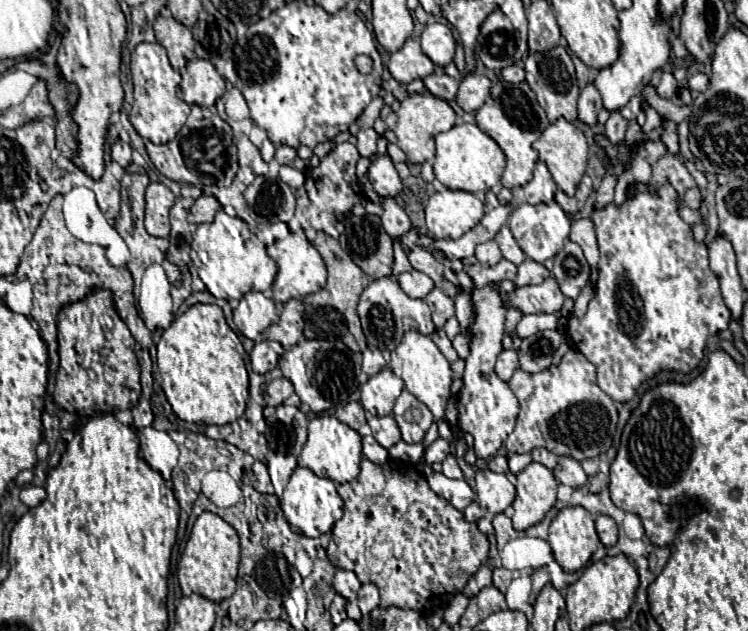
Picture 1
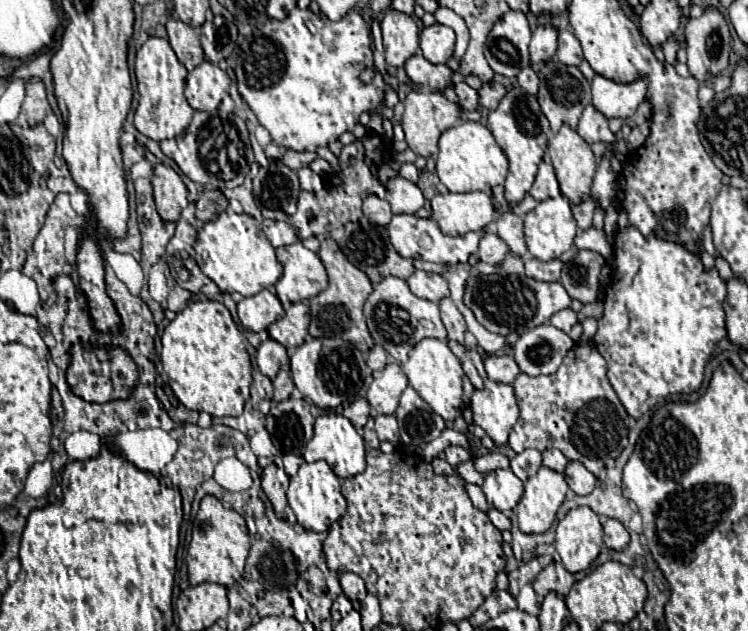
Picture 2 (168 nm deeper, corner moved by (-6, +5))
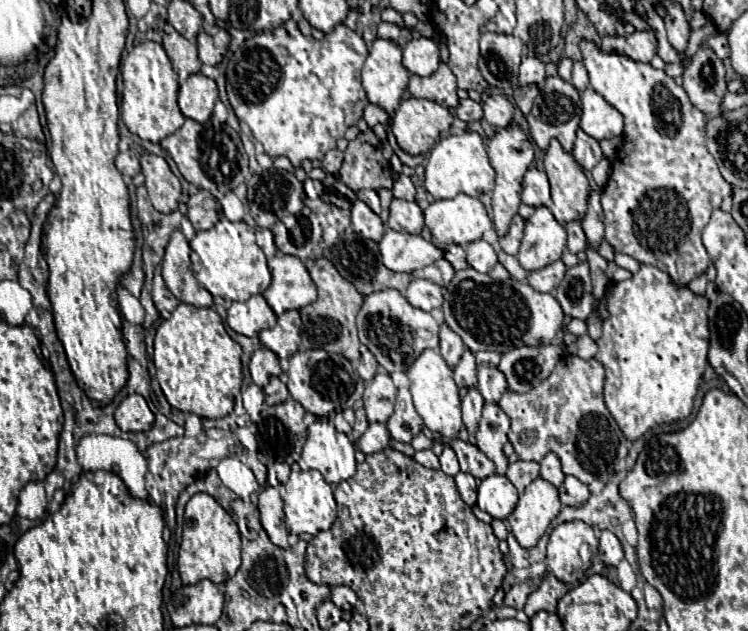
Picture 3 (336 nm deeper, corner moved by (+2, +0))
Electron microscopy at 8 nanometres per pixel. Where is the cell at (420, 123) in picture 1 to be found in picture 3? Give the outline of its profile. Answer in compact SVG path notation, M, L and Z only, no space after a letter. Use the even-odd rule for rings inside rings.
M404 99L392 117L392 131L398 145L408 155L420 155L430 151L434 141L450 129L452 113L428 99Z

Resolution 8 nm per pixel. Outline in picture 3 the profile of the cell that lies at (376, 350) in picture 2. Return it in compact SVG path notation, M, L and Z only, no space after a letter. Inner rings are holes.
M364 345L360 347L360 353L362 353L362 357L360 357L358 373L360 373L360 377L362 377L364 381L370 381L370 379L374 379L376 371L378 371L378 361L374 359L374 355L372 355Z

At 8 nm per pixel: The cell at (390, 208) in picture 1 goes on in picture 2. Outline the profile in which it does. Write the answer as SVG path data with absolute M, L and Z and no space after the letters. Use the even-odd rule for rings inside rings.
M394 214L388 224L390 242L396 248L396 252L404 258L422 258L428 262L468 262L468 256L478 250L480 238L486 234L486 228L468 232L464 236L446 236L438 228L438 224L432 218L420 218L414 214Z

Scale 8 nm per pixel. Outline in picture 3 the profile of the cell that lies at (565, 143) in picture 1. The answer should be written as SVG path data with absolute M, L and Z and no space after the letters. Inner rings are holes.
M554 139L544 155L544 171L548 175L552 204L550 210L558 223L582 221L590 195L588 179L582 167Z

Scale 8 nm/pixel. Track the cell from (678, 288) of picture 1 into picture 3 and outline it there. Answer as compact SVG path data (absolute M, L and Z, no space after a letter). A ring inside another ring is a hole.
M642 265L630 281L618 283L608 295L610 317L602 325L602 337L598 339L596 359L606 369L604 401L626 439L636 441L656 425L668 425L686 419L692 413L694 397L706 369L708 353L708 301L702 295L694 295L688 287L676 287L670 275Z

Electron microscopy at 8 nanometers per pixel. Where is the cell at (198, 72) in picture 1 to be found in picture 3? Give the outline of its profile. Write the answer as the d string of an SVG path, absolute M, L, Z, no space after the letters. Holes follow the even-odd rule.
M196 73L180 85L178 105L184 117L194 119L198 123L206 123L214 111L214 101L218 98L216 83L206 75Z

